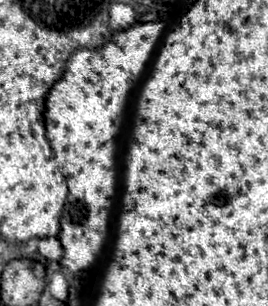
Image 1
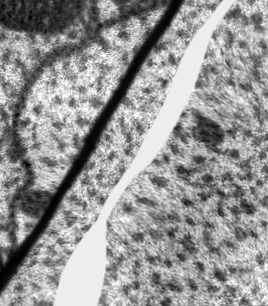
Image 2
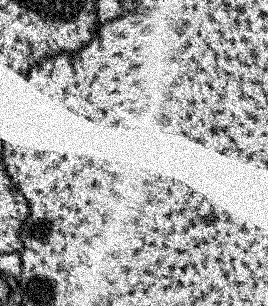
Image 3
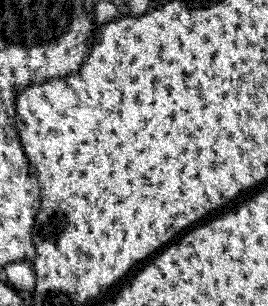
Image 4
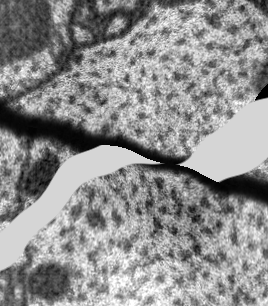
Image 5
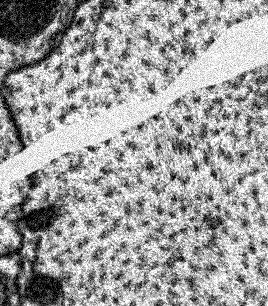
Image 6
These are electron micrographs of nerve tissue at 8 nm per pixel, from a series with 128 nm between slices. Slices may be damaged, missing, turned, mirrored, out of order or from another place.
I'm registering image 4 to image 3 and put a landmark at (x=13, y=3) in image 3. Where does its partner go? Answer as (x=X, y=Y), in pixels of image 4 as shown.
(x=1, y=34)

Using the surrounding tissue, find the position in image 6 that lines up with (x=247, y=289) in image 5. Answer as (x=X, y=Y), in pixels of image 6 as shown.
(x=246, y=300)

